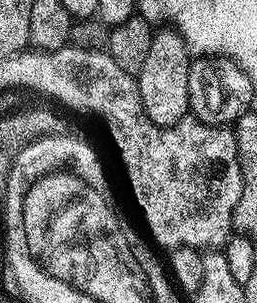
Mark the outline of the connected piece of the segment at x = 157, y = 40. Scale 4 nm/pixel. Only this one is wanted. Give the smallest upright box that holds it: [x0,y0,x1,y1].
[137,30,192,127]

